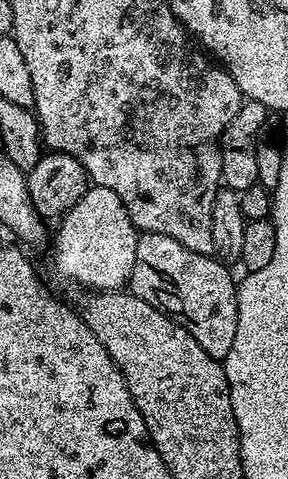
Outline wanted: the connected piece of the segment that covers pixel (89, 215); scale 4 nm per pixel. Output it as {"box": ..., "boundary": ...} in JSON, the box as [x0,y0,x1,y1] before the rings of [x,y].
{"box":[54,187,138,292],"boundary":[[[89,187],[88,193],[70,211],[64,213],[59,224],[60,229],[54,232],[56,268],[66,279],[77,280],[82,287],[92,288],[88,290],[96,292],[115,292],[123,289],[131,281],[138,230],[126,210],[122,198],[118,198],[118,194],[114,190]]]}

